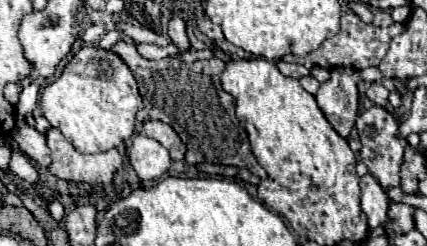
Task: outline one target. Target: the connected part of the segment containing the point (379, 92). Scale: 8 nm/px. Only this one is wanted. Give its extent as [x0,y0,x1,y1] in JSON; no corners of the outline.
[366,84,396,116]

